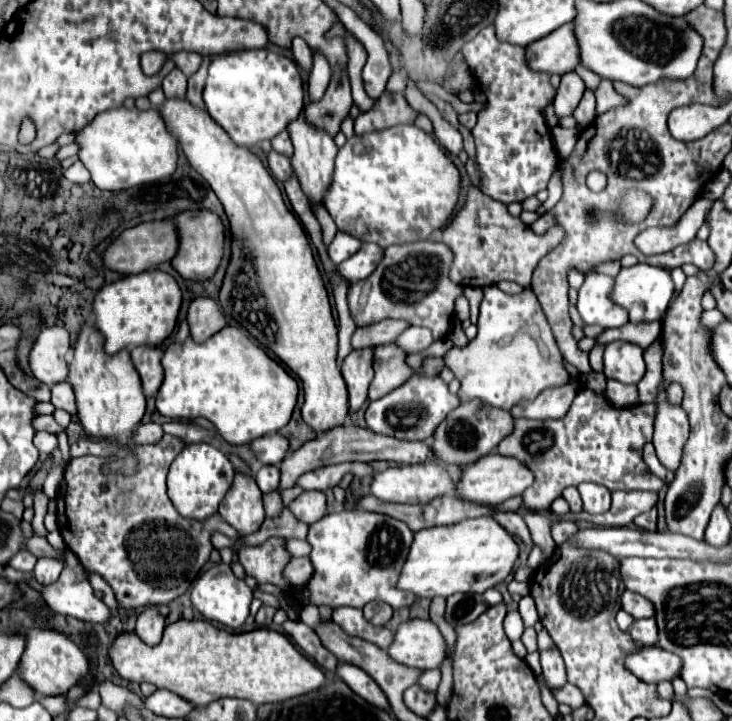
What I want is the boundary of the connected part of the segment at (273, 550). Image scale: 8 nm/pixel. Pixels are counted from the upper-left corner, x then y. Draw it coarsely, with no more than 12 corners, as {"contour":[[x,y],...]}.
{"contour":[[281,538],[239,550],[239,562],[259,584],[277,584],[291,556]]}

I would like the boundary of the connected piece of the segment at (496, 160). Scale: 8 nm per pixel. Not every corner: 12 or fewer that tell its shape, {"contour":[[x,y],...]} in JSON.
{"contour":[[495,26],[461,54],[487,96],[471,130],[481,190],[547,188],[555,88]]}

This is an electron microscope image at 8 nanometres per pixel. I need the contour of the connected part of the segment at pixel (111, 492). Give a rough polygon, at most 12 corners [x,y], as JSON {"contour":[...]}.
{"contour":[[185,444],[137,446],[133,478],[73,458],[57,524],[121,608],[187,592],[213,550],[165,478]]}

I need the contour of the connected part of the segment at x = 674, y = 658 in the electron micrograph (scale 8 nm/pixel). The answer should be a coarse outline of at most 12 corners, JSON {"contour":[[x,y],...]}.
{"contour":[[639,644],[625,666],[643,682],[679,676],[681,660]]}

